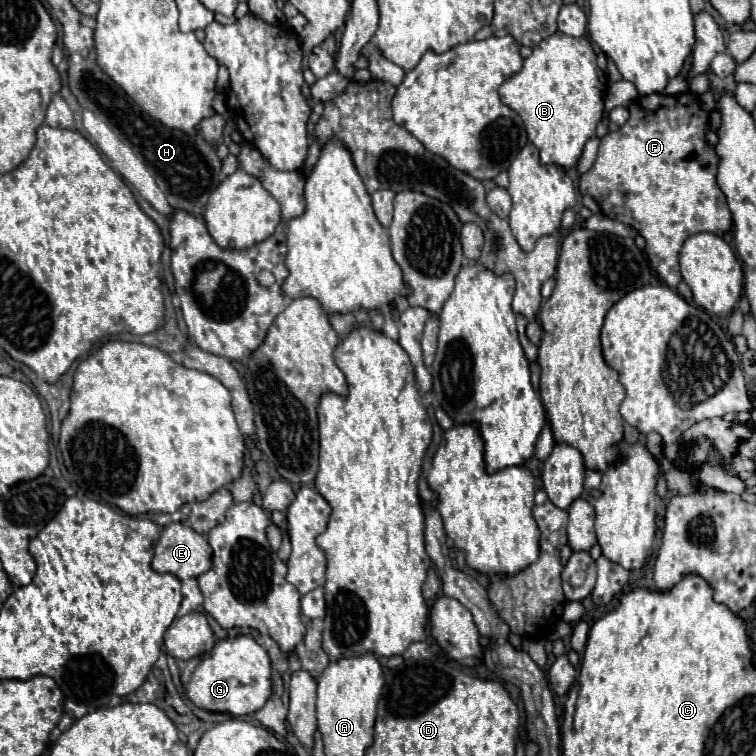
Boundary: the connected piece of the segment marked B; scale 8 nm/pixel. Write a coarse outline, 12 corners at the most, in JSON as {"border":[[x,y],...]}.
{"border":[[585,36],[541,40],[501,84],[543,164],[569,170],[603,116]]}

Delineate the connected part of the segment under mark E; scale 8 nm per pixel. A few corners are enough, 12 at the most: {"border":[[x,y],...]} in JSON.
{"border":[[183,522],[163,528],[153,570],[189,580],[211,568],[211,546]]}

